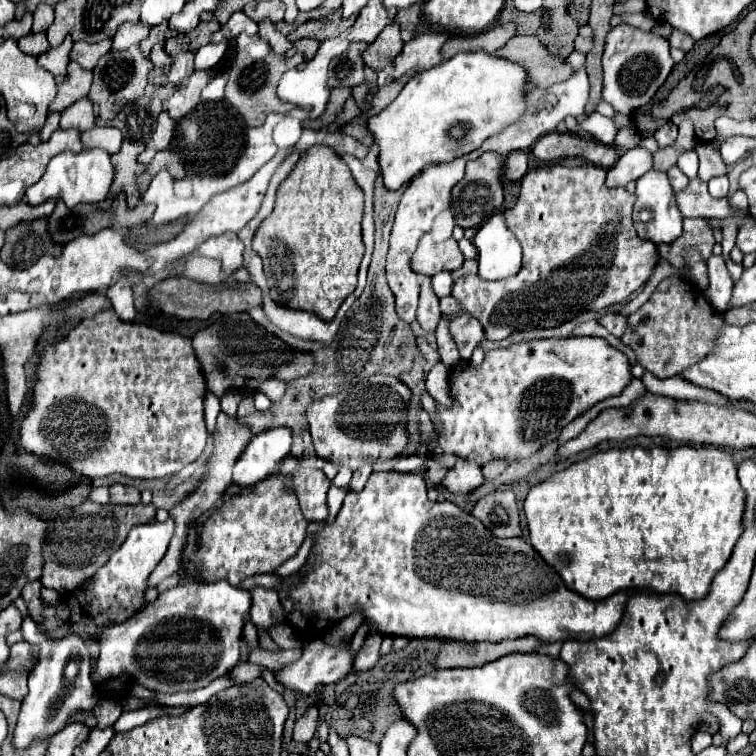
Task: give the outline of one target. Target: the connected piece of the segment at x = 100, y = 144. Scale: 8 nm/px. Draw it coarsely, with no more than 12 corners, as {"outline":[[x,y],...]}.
{"outline":[[93,126],[81,134],[83,148],[117,154],[123,136],[117,128]]}

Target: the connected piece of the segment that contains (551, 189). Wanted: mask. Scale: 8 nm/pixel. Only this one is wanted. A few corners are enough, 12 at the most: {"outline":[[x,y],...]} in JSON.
{"outline":[[605,168],[525,174],[521,270],[455,280],[487,340],[625,302],[659,262]]}

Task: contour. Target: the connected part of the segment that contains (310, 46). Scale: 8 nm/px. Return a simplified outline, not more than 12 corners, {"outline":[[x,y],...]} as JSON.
{"outline":[[299,40],[285,56],[301,52],[305,62],[315,56],[319,48],[317,40]]}

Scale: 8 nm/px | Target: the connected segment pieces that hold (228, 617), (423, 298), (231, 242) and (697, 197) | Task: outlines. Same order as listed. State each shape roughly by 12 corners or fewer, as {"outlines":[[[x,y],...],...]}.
{"outlines":[[[249,590],[161,592],[99,640],[93,684],[161,694],[239,662]],[[431,278],[421,284],[417,320],[433,332],[441,318]],[[237,234],[207,238],[191,256],[221,262],[221,282],[243,268],[243,242]],[[691,180],[677,192],[685,218],[733,220],[739,228],[755,220],[749,210],[735,210],[729,200],[717,200],[707,184]]]}

